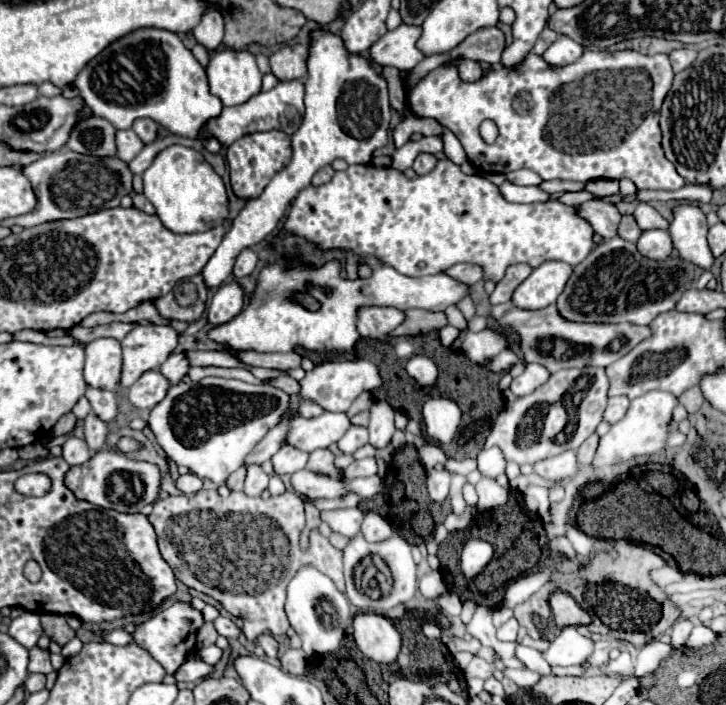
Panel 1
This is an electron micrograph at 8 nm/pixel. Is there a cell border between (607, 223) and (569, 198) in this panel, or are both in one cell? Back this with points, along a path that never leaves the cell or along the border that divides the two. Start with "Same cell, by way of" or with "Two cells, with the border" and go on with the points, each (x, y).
Two cells, with the border (574, 206), (579, 206), (579, 204), (583, 204), (583, 202), (589, 202), (589, 200), (601, 199)

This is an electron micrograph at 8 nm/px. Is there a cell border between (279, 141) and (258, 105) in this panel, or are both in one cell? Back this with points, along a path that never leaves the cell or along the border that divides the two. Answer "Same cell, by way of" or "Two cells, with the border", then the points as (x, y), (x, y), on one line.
Two cells, with the border (229, 146), (234, 141), (241, 139), (245, 134), (250, 134), (253, 132), (282, 130), (283, 132), (285, 132), (285, 134), (291, 136)

